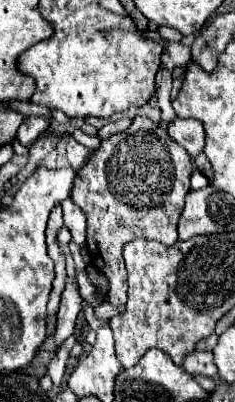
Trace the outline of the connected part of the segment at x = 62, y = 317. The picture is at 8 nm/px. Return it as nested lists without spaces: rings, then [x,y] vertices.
[[[67,280],[65,292],[61,296],[61,306],[57,312],[57,328],[55,328],[55,348],[59,350],[69,334],[75,330],[75,318],[81,310],[83,298],[79,296],[79,286],[73,280]]]

